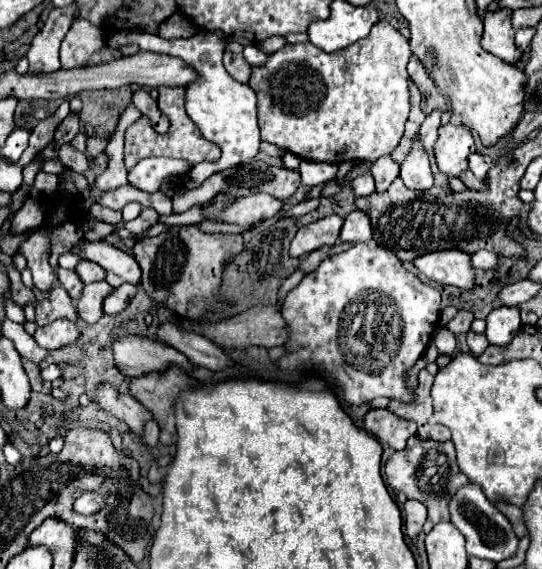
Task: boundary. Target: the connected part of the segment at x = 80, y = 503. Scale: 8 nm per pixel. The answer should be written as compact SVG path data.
M89 492L89 494L83 494L77 502L75 502L75 510L81 512L81 514L93 514L97 510L101 510L103 506L103 496L101 494L95 494L95 492Z

